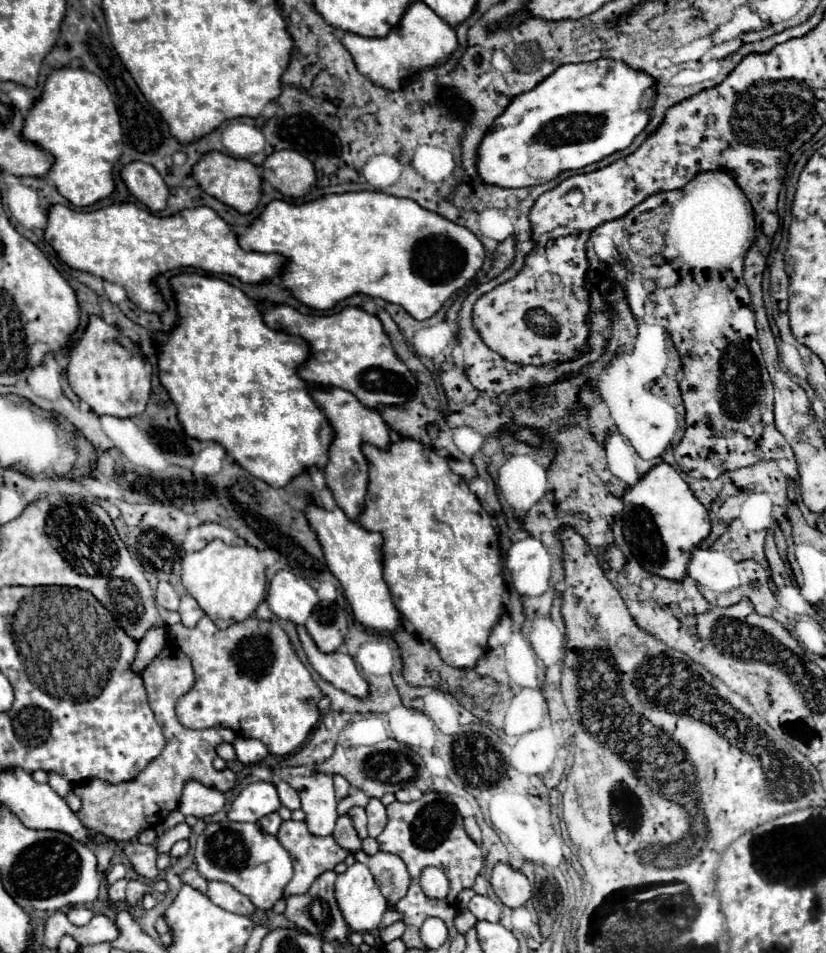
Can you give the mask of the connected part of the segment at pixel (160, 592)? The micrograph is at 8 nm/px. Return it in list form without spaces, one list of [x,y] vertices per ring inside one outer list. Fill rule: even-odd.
[[[160,581],[158,583],[158,589],[156,589],[156,603],[164,609],[172,609],[176,611],[178,609],[178,603],[180,603],[180,595],[176,593],[176,589],[166,583],[166,581]]]

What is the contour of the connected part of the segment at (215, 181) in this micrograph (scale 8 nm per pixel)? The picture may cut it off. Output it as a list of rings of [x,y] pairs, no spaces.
[[[210,151],[198,159],[198,163],[192,167],[192,177],[200,185],[200,189],[220,203],[240,211],[250,213],[258,205],[260,199],[260,175],[256,173],[256,167],[246,159],[234,159],[222,151]]]

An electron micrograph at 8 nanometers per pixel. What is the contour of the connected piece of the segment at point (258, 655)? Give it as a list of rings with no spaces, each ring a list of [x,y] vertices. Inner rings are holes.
[[[202,617],[196,627],[184,627],[182,623],[172,625],[170,635],[176,639],[180,651],[190,657],[196,677],[194,687],[176,703],[176,715],[184,727],[206,729],[212,725],[224,725],[240,737],[260,739],[272,755],[288,755],[306,741],[320,719],[318,701],[324,695],[312,681],[310,671],[294,653],[288,635],[278,623],[250,617],[222,631],[212,623],[212,619]]]

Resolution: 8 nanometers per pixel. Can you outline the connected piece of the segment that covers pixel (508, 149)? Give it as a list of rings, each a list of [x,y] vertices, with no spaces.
[[[614,59],[560,65],[532,91],[508,101],[484,135],[476,171],[484,185],[530,187],[556,179],[562,171],[582,169],[614,151],[626,149],[646,127],[656,87],[652,77]]]

